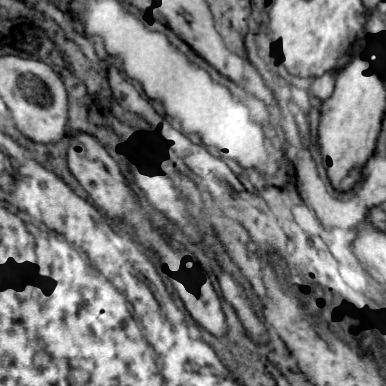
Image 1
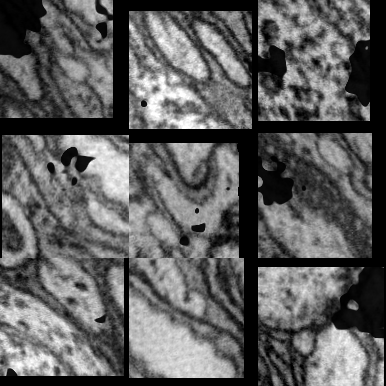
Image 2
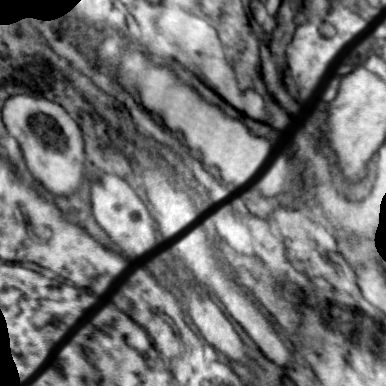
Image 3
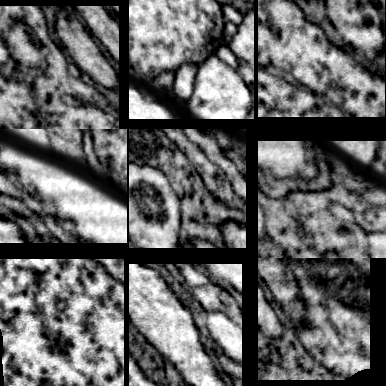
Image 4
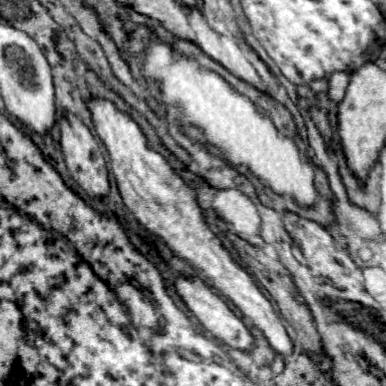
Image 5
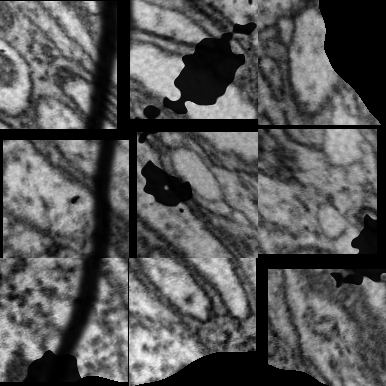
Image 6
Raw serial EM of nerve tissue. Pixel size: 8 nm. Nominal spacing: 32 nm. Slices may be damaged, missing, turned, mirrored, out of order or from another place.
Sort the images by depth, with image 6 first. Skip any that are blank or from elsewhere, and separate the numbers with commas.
6, 5, 4, 3, 2, 1

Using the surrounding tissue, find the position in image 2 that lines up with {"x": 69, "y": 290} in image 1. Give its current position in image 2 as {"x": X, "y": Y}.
{"x": 294, "y": 25}

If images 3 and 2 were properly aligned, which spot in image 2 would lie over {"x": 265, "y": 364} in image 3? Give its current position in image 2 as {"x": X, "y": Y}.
{"x": 231, "y": 88}

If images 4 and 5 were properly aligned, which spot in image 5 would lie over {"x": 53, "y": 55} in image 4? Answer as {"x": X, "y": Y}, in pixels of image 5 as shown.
{"x": 169, "y": 312}

